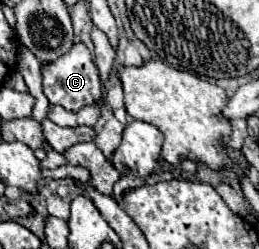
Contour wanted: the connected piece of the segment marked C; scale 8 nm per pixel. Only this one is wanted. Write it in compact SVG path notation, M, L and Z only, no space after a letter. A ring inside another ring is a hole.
M76 43L72 47L70 53L62 55L58 61L44 65L42 67L42 85L44 85L44 95L48 97L50 103L54 105L62 105L66 111L76 113L78 109L98 103L102 99L102 83L100 83L100 75L98 69L94 65L92 53L84 43Z

